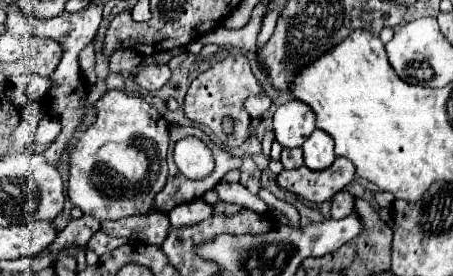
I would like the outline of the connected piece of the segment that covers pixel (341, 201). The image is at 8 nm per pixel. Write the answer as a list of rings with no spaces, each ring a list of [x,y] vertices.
[[[339,191],[333,195],[331,199],[331,217],[333,219],[343,219],[347,215],[353,213],[353,203],[355,203],[355,197],[349,193],[349,191]]]

